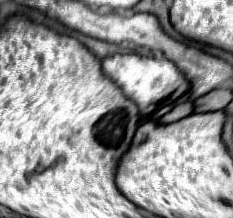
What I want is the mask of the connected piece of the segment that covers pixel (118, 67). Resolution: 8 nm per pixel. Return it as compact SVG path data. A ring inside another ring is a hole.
M117 53L117 55L103 59L101 63L103 63L103 71L123 89L123 93L131 101L139 105L141 115L153 113L155 105L161 103L163 99L171 97L171 101L175 101L189 91L189 83L185 75L175 67L175 63L171 63L165 57L155 59L155 57L141 57L137 53Z

